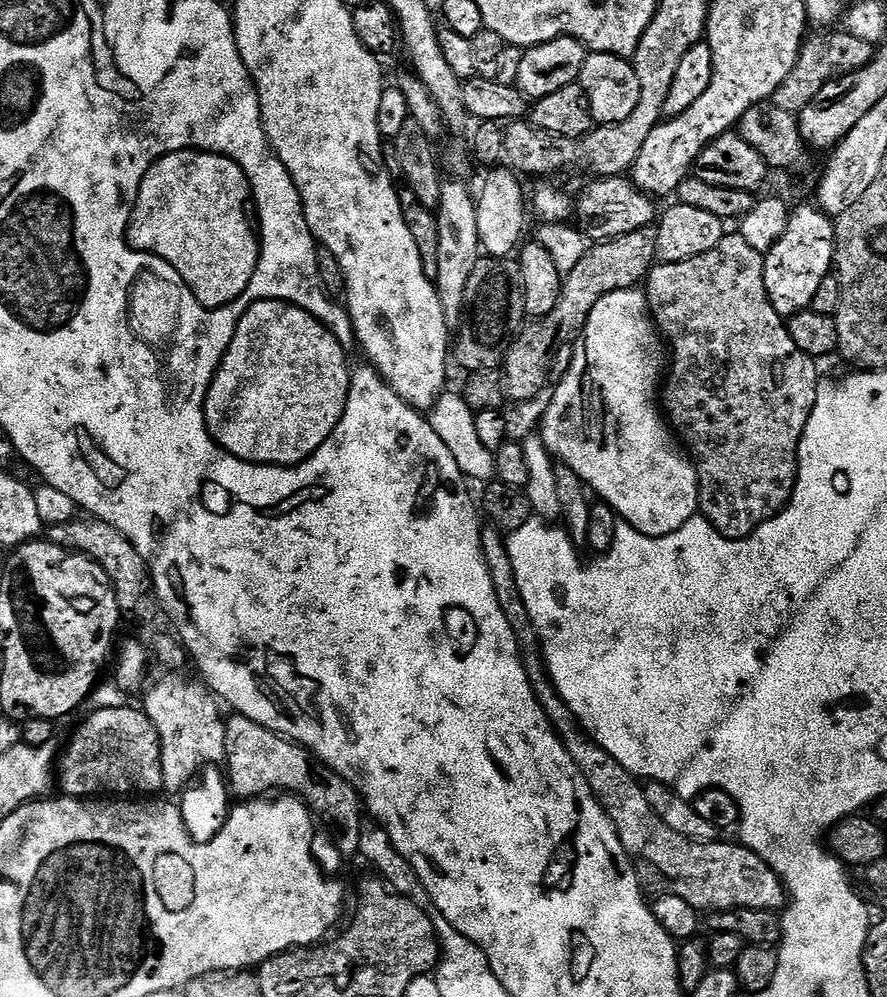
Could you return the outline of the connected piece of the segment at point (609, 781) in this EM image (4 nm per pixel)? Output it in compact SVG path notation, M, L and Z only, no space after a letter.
M525 651L522 659L528 680L536 695L536 702L544 707L548 721L556 729L568 757L580 766L580 773L586 778L596 800L616 828L618 838L636 867L636 874L645 889L653 888L656 894L682 898L691 908L701 914L728 912L731 908L753 908L754 910L780 910L785 907L786 893L784 884L743 843L720 844L709 842L699 844L682 834L674 834L666 822L662 822L650 810L643 787L632 777L606 750L594 743L579 727L572 711L562 702L548 678L539 651Z

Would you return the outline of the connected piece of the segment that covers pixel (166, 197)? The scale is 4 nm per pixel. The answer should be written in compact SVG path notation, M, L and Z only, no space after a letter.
M185 150L172 152L148 167L136 195L136 205L128 217L126 239L135 252L148 252L170 262L201 306L225 308L250 286L250 278L258 266L260 242L251 223L250 189L244 171L229 156Z

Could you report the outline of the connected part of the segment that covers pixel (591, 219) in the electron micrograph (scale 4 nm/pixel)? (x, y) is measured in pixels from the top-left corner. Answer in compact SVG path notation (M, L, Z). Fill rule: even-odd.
M606 176L593 179L593 184L588 184L580 192L580 197L574 200L574 224L589 241L613 240L631 232L647 229L657 219L658 208L655 208L653 197L644 195L633 186L631 179L624 176Z

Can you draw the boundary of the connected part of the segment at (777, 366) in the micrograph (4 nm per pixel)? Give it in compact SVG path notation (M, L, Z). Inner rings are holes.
M726 234L714 250L706 250L706 254L698 254L698 258L690 258L686 262L673 264L657 263L646 277L646 295L648 311L663 339L672 347L672 369L667 369L666 379L662 384L662 408L666 413L666 420L674 429L675 435L681 441L688 443L687 451L696 466L696 477L700 480L699 515L709 520L727 540L743 540L760 524L771 520L792 497L796 485L796 455L800 449L800 439L806 430L806 422L816 404L817 361L807 356L798 346L794 346L794 338L790 338L785 317L774 310L770 298L766 294L764 285L764 257L741 234Z

